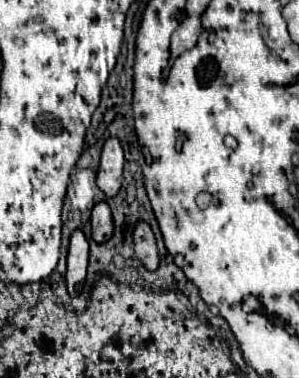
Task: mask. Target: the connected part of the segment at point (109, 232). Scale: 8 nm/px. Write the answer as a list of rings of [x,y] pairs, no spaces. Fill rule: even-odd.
[[[107,202],[95,204],[91,214],[91,226],[93,226],[95,242],[107,242],[113,236],[113,218],[111,218],[111,210]]]

